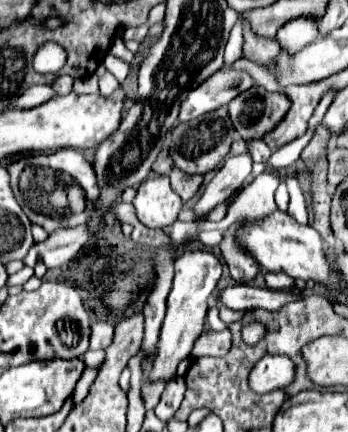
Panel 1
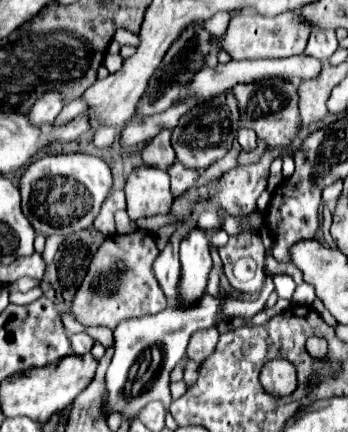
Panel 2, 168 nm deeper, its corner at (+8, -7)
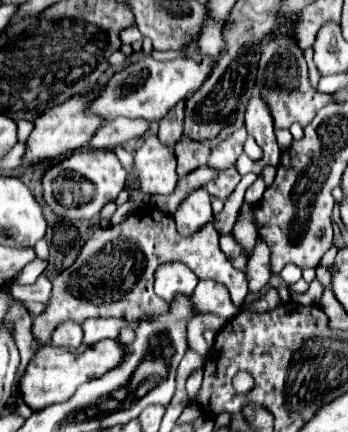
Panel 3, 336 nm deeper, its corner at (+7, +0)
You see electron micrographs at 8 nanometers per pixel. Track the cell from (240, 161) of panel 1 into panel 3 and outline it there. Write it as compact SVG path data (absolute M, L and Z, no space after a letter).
M165 263L155 271L155 293L171 301L175 293L191 295L197 285L197 275L183 263Z

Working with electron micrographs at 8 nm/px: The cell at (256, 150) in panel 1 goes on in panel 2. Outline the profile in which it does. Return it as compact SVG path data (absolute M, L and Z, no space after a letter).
M240 128L240 132L238 132L238 142L240 142L240 146L242 146L244 150L256 148L256 132L252 132L252 130L248 130L248 128Z

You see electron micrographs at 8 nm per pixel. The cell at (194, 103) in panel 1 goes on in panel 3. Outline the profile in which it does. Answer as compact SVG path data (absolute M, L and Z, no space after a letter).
M117 117L111 123L101 125L101 129L93 135L91 145L95 149L107 149L113 145L121 145L129 139L143 137L149 131L149 121L147 119L127 119L127 117Z

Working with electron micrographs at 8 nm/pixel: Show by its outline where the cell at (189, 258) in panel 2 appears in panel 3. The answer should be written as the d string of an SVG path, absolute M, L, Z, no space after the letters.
M197 189L197 193L189 195L173 215L177 231L181 237L191 237L201 231L207 223L213 223L211 211L211 195L205 189Z

